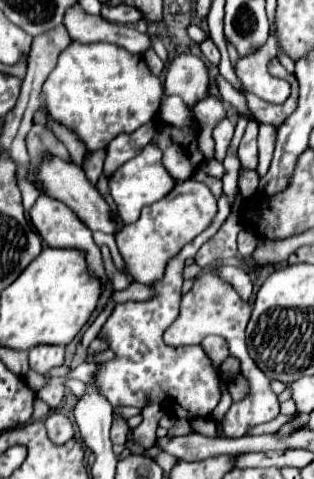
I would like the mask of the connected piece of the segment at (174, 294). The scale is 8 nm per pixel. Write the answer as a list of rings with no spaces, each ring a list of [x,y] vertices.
[[[224,193],[217,201],[218,212],[211,225],[196,236],[180,253],[170,259],[164,279],[154,283],[156,297],[150,301],[126,301],[118,303],[110,319],[102,327],[102,337],[110,341],[110,349],[116,357],[100,365],[100,391],[114,407],[144,407],[146,401],[158,403],[172,411],[180,419],[208,417],[220,401],[220,371],[212,367],[212,361],[200,345],[170,347],[162,341],[162,333],[174,323],[180,313],[180,289],[182,289],[182,269],[188,257],[194,257],[198,249],[209,241],[220,229],[230,214],[230,205]]]

